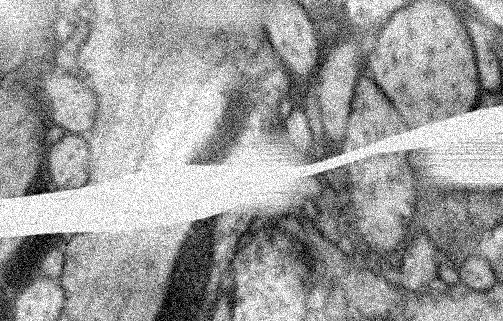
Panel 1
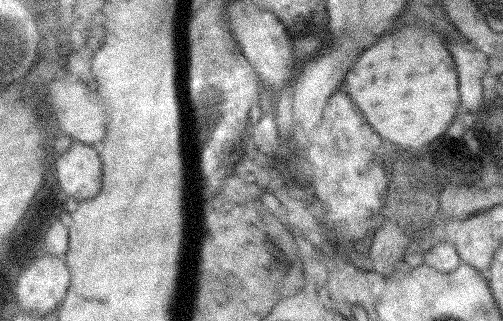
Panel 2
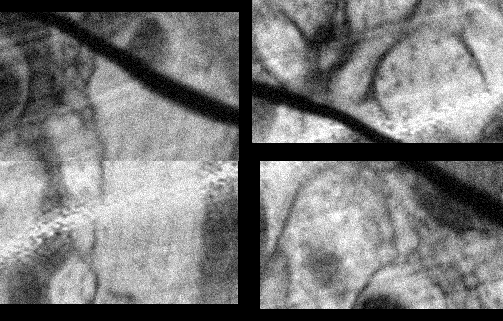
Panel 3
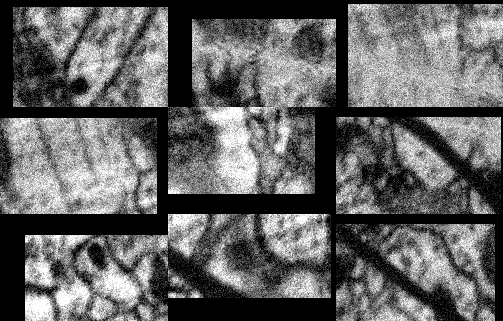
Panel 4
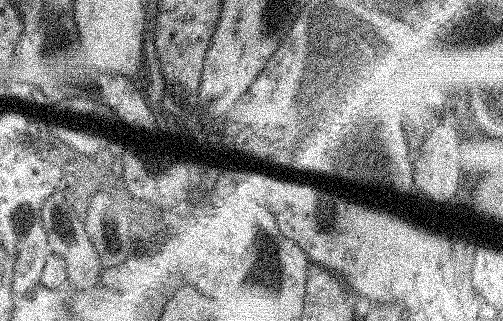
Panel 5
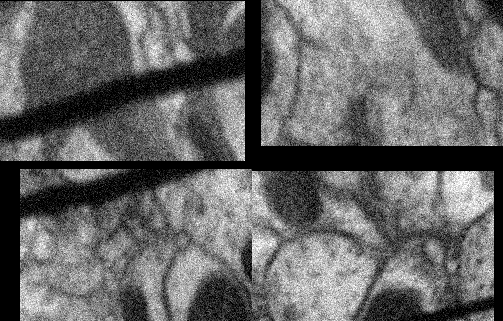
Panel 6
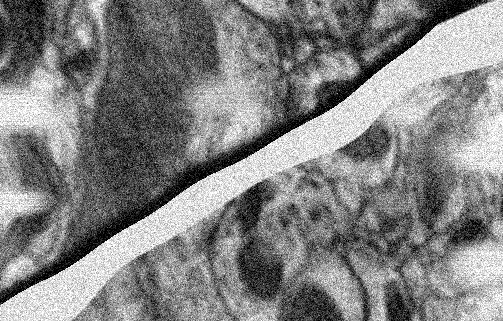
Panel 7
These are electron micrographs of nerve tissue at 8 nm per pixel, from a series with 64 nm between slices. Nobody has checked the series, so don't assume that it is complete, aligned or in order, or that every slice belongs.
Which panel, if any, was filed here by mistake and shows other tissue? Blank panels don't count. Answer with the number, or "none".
none

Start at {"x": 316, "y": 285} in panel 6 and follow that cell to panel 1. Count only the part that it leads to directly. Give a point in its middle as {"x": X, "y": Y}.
{"x": 425, "y": 58}

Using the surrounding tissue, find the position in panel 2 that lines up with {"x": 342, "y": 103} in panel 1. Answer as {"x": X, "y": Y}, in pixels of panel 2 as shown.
{"x": 314, "y": 112}

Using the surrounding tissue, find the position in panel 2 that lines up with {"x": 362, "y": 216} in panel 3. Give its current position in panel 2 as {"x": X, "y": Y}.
{"x": 267, "y": 241}

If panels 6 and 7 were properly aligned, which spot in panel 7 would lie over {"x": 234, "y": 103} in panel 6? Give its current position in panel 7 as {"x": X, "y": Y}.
{"x": 1, "y": 164}

